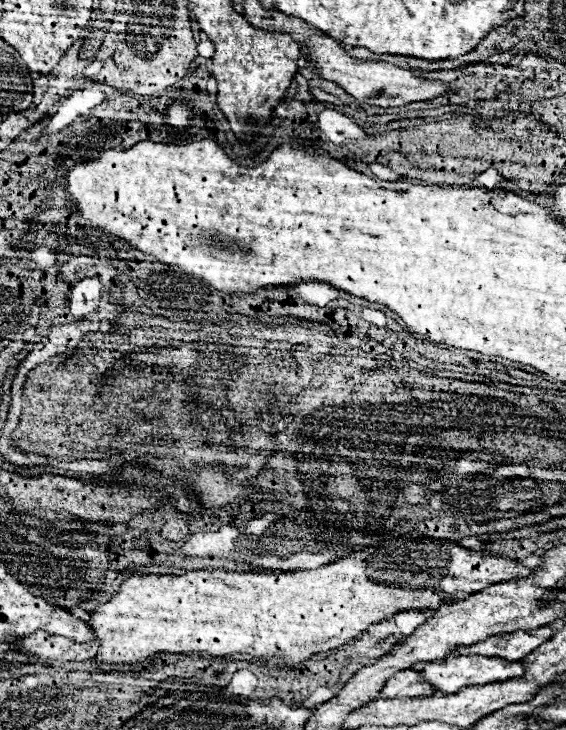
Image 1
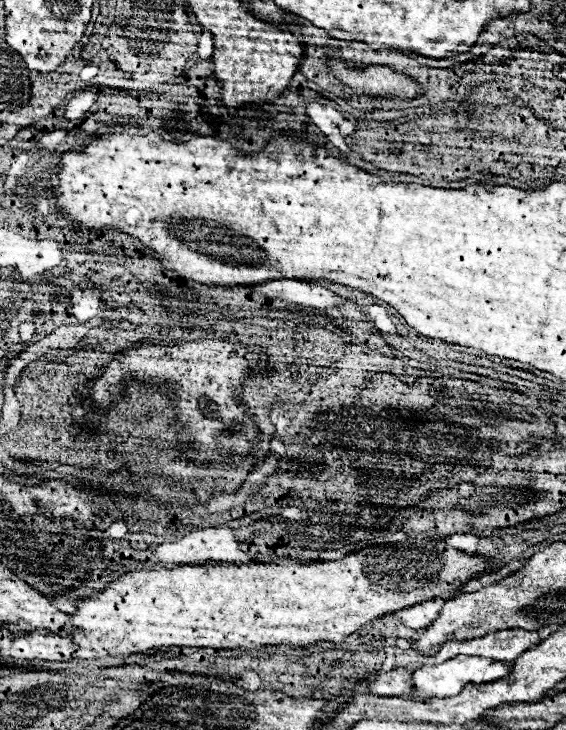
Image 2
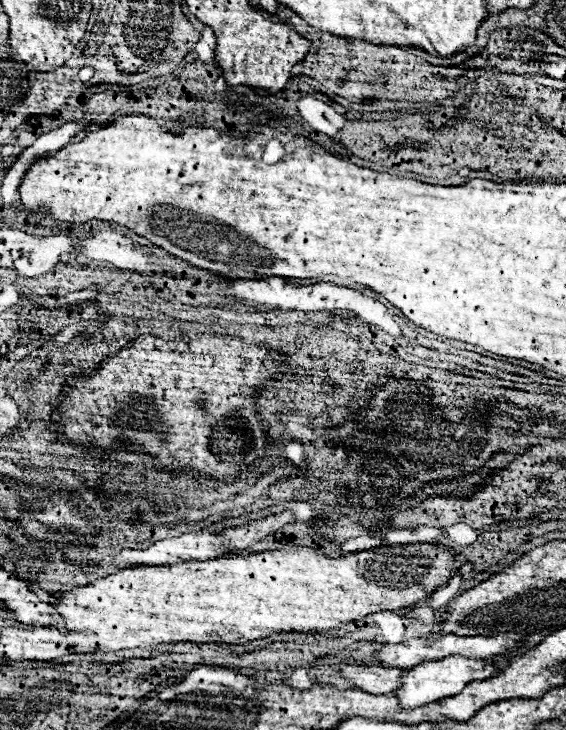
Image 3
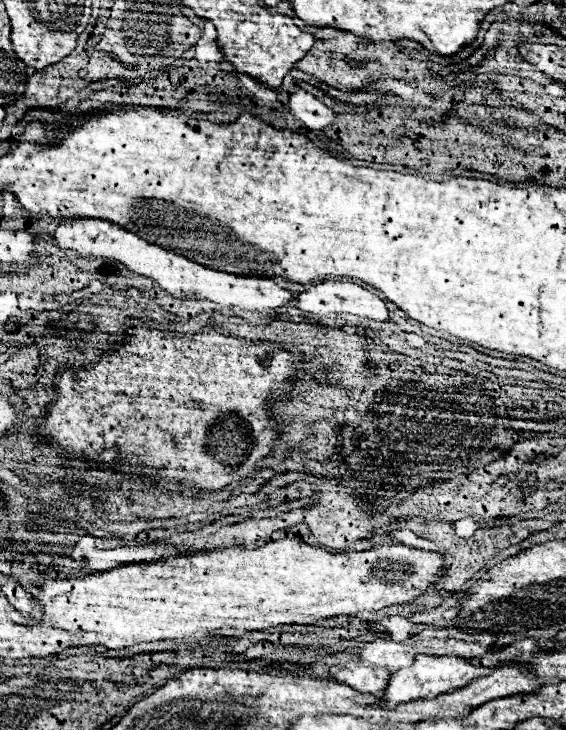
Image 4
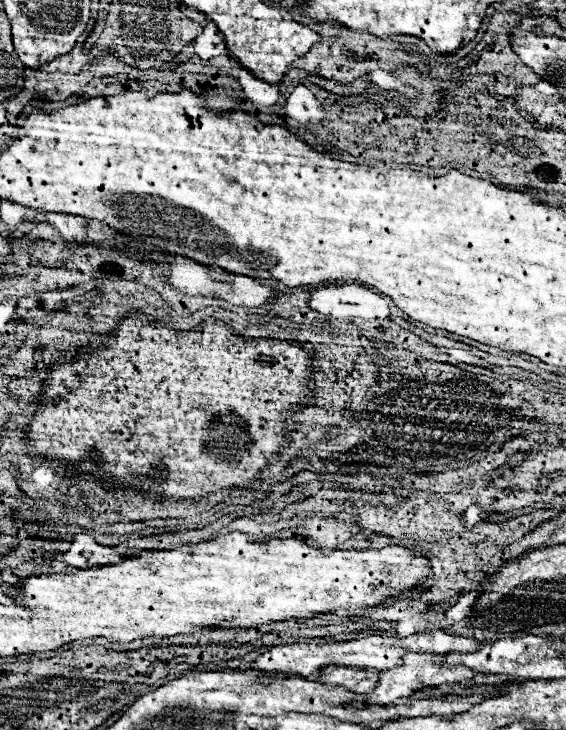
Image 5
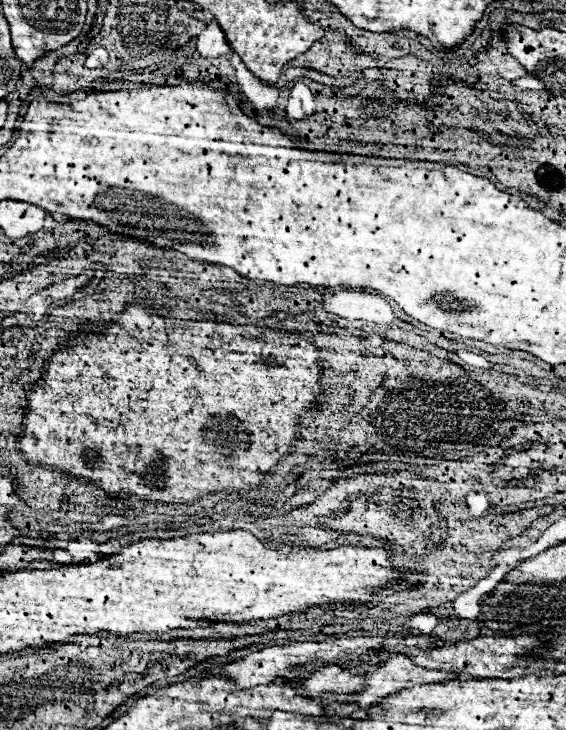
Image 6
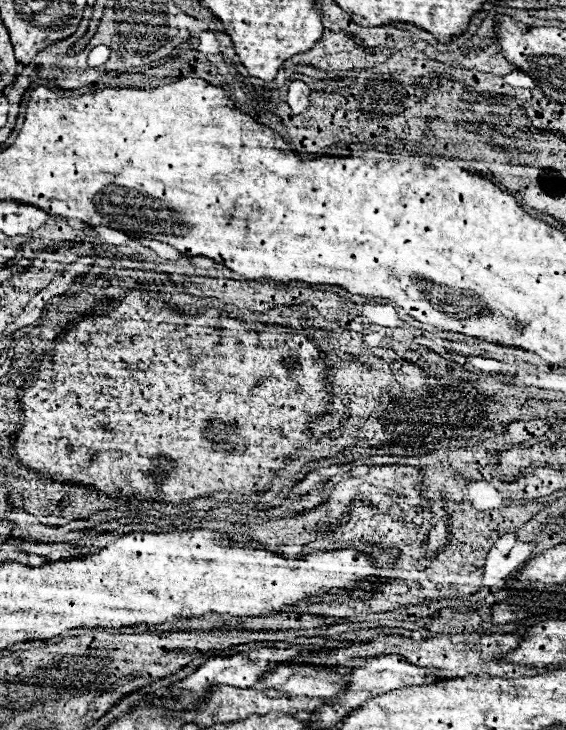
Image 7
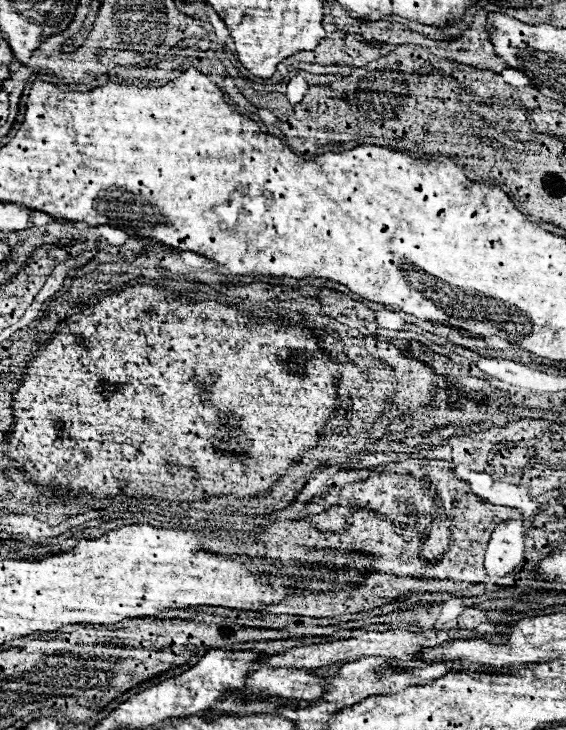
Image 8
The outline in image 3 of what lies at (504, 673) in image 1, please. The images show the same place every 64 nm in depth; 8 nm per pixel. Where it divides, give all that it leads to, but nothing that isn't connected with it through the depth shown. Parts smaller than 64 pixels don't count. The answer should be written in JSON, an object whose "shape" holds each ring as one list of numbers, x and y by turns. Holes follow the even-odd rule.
{"shape":[[448,656,440,662,422,662,410,670,404,672,402,676,402,686,394,692,400,700,400,704,404,708,412,708,412,706,420,706,420,704,428,704,432,700,440,700,444,696,456,696,466,684,474,682,474,680,488,680,492,676,496,676,500,672,498,666,490,664,484,658,466,658,466,656]]}

